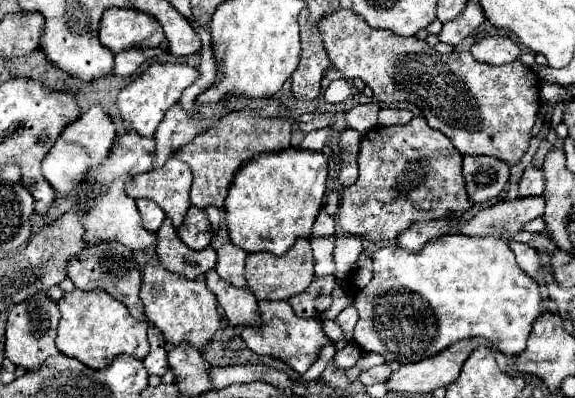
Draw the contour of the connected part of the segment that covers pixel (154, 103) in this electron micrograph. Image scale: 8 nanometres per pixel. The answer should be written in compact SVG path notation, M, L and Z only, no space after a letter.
M152 64L142 76L134 78L128 86L124 86L118 94L118 112L124 122L128 122L140 136L152 138L156 126L164 118L166 110L180 100L180 94L186 86L190 86L198 78L196 68L188 64Z

